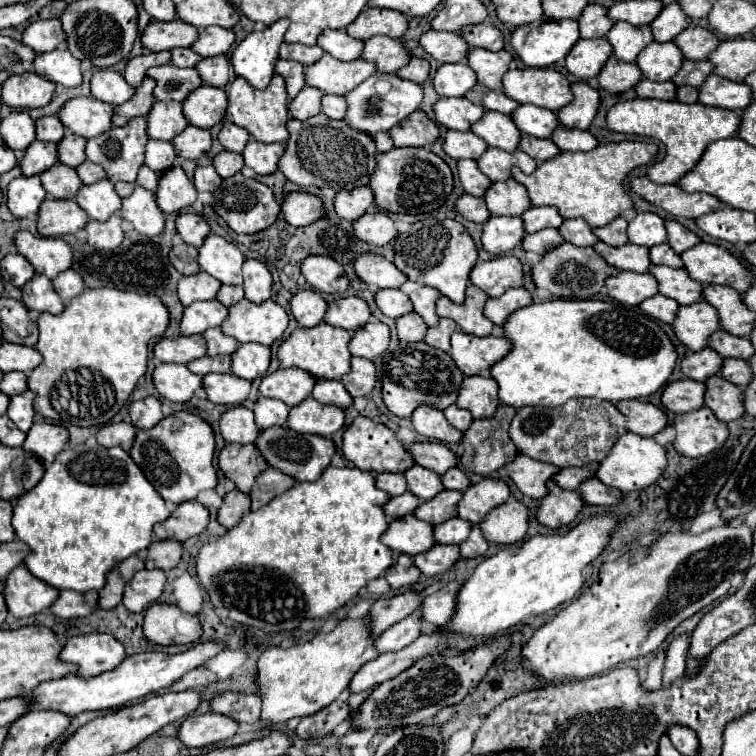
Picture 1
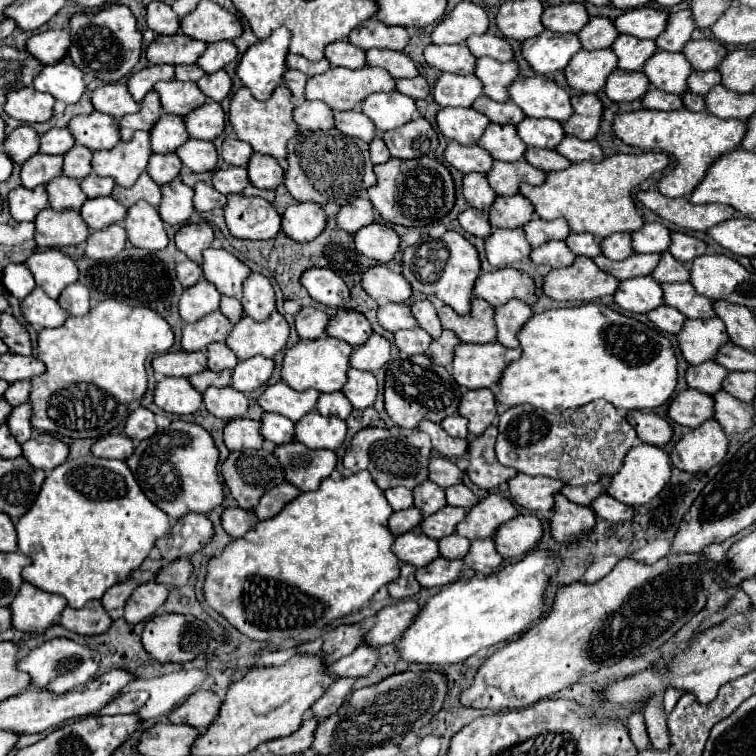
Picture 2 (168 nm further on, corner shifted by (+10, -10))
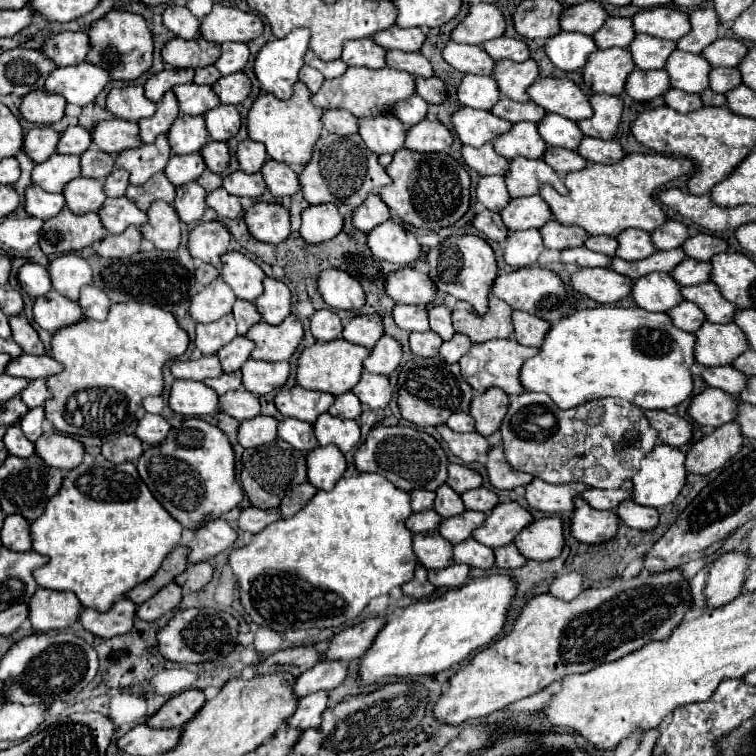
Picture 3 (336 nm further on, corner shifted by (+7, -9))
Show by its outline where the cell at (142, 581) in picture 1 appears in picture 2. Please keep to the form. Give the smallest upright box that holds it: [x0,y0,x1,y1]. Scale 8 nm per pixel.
[124,581,170,623]

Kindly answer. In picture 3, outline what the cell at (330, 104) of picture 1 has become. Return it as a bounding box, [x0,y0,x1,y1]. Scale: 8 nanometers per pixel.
[359,114,405,154]

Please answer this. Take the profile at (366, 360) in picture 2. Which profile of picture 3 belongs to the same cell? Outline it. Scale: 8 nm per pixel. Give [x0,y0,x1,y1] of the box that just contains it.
[363,334,401,374]

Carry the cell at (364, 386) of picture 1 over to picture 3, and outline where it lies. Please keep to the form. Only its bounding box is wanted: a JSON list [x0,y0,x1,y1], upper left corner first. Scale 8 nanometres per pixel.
[351,370,391,408]

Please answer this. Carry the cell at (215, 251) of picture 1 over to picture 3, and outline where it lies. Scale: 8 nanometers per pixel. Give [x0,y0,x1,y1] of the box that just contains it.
[221,252,263,302]

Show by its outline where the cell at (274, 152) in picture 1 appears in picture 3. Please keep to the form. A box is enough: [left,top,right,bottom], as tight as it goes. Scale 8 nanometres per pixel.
[261,158,299,198]

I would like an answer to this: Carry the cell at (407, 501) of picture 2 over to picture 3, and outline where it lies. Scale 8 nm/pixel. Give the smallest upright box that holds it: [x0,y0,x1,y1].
[409,490,435,512]

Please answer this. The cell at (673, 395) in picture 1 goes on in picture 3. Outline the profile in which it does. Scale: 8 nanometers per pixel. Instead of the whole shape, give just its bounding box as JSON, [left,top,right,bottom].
[687,388,737,426]

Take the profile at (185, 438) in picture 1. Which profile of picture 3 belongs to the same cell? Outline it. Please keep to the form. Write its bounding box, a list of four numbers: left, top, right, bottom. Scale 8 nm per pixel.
[137,418,243,528]

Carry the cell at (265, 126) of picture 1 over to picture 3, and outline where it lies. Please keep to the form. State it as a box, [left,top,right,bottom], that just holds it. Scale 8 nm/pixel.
[247,82,323,166]

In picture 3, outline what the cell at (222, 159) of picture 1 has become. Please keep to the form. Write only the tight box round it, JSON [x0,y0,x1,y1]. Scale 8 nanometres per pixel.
[223,170,265,198]

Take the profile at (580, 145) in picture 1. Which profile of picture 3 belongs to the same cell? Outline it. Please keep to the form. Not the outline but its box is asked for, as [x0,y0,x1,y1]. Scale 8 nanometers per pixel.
[577,136,623,164]

